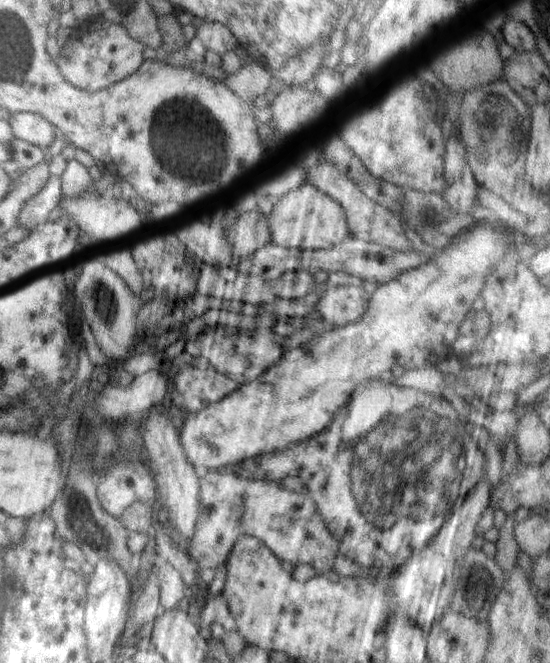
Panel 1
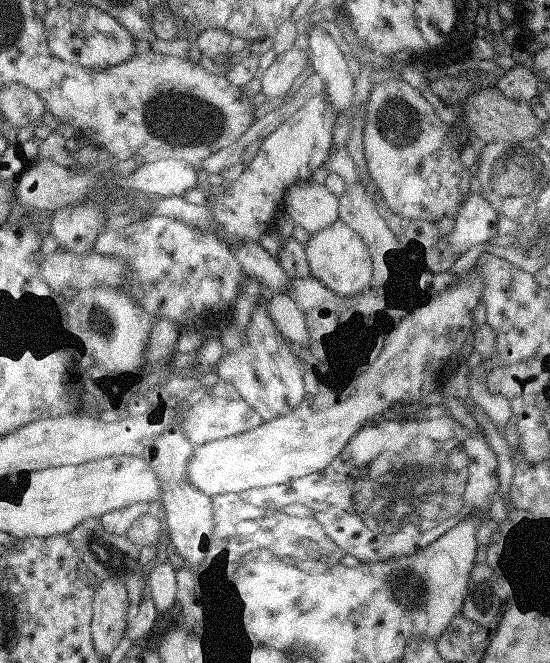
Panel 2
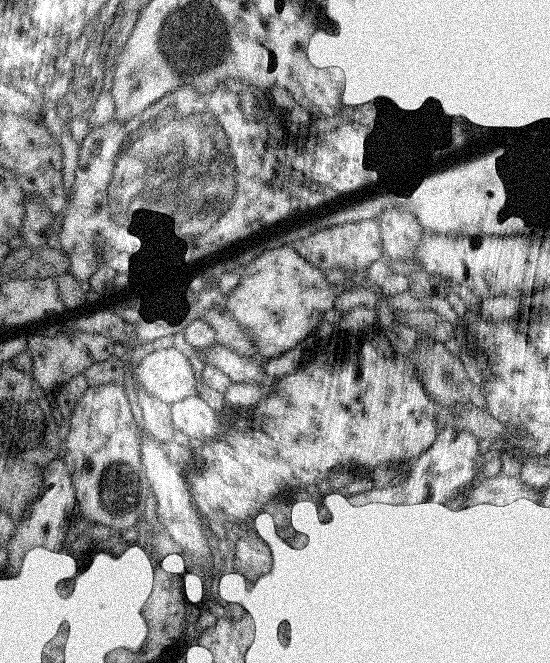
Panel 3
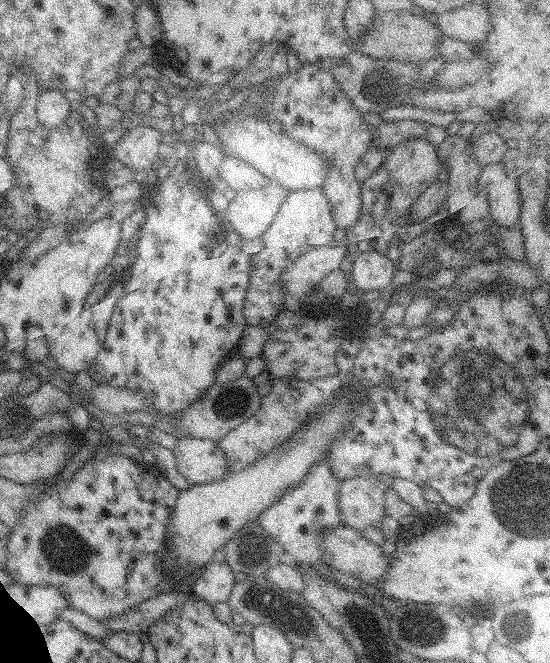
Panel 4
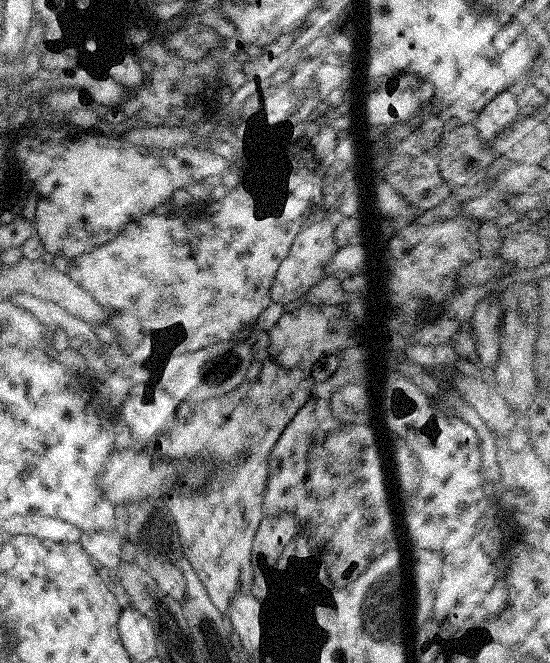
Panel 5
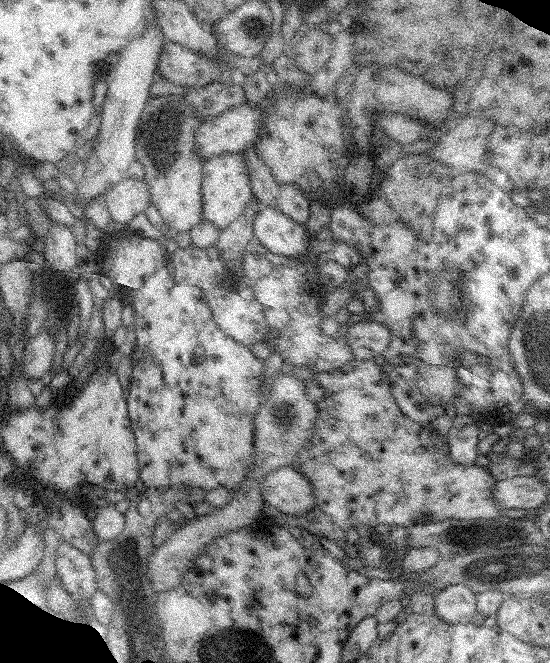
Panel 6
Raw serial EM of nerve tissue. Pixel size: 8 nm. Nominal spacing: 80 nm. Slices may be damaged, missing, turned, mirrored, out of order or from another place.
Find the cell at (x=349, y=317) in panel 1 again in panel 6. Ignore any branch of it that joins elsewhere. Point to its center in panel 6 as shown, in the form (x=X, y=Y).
(x=275, y=231)

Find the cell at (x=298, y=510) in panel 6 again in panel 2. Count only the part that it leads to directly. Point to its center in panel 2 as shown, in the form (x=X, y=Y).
(x=189, y=518)

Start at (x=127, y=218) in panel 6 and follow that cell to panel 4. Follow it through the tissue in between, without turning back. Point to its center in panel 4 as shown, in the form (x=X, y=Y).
(x=235, y=173)

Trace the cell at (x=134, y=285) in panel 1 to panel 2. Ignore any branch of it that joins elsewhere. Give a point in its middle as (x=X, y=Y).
(x=60, y=269)

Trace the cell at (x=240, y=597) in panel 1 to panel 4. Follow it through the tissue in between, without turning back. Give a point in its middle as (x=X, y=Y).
(x=526, y=536)

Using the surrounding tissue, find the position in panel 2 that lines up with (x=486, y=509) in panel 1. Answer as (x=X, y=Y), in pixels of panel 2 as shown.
(x=490, y=515)

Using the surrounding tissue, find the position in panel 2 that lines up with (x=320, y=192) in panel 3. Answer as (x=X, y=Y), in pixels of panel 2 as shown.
(x=269, y=505)

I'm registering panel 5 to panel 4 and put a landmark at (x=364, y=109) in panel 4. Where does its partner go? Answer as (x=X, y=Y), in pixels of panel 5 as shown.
(x=450, y=175)

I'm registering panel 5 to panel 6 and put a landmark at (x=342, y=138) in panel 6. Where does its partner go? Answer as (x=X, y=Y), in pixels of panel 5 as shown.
(x=453, y=305)

